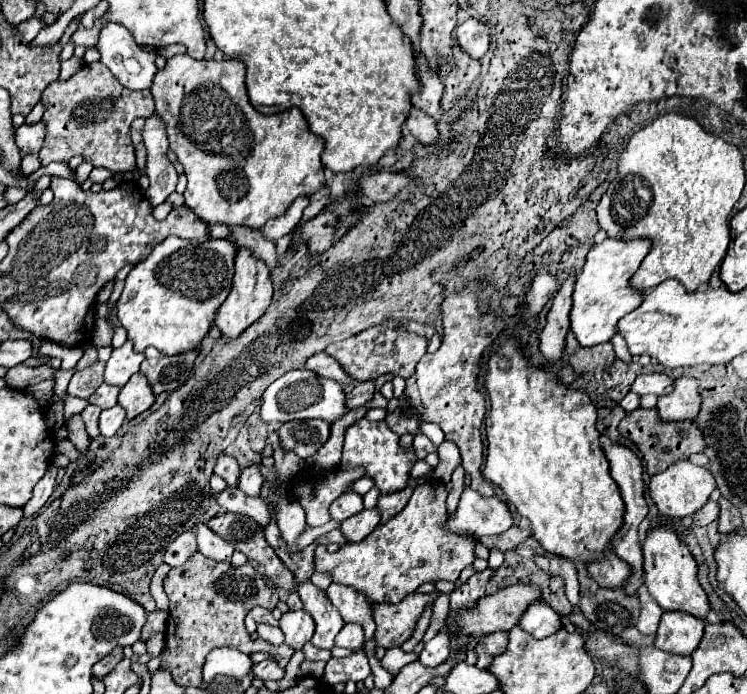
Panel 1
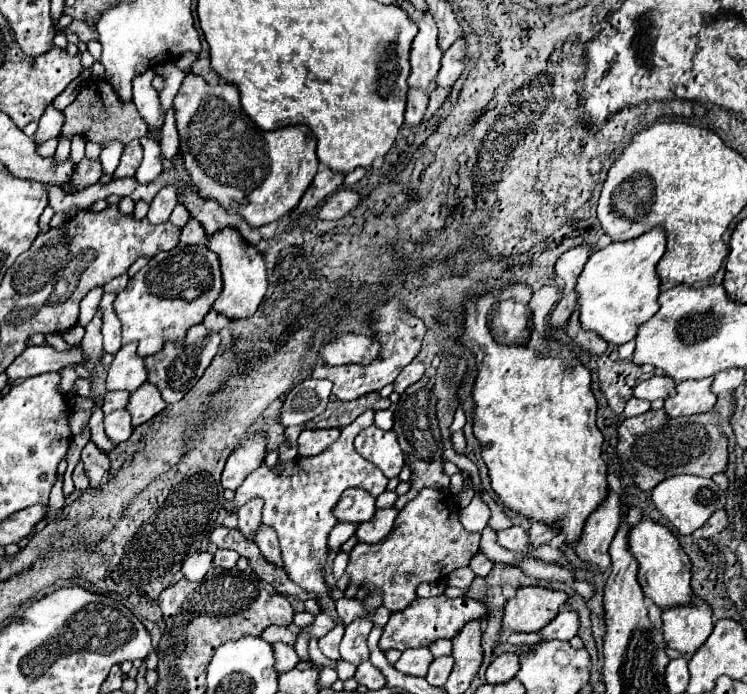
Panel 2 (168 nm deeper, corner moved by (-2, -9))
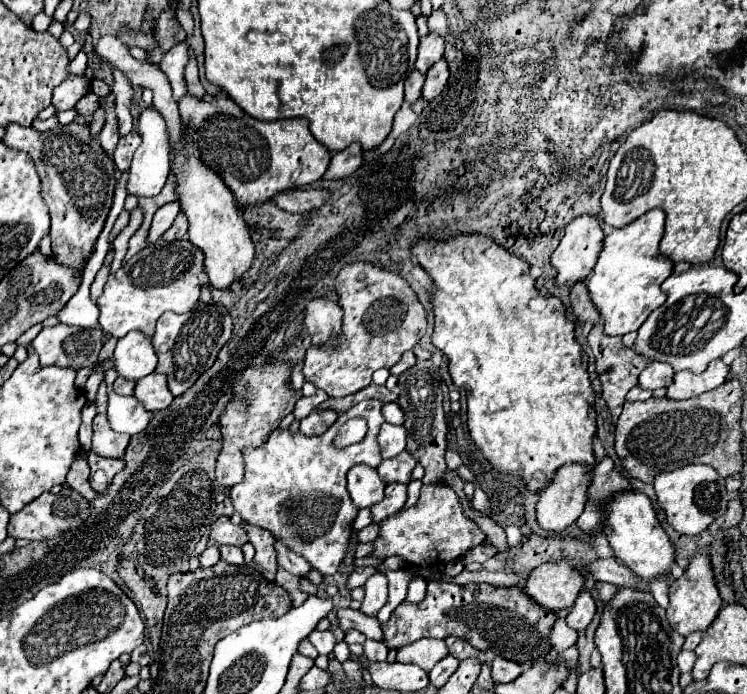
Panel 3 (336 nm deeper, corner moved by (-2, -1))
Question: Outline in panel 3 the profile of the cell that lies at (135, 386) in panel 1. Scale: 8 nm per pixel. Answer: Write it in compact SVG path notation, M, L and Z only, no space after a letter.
M157 372L137 380L135 398L141 400L141 404L151 412L159 412L173 402L173 396L167 388L167 378Z

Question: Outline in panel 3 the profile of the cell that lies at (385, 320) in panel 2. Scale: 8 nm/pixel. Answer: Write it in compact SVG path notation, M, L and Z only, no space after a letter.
M357 260L345 264L335 278L335 290L339 294L339 306L343 308L341 334L321 346L309 346L303 376L331 398L341 398L369 386L375 370L391 368L403 352L421 340L427 330L427 310L407 280L369 262Z

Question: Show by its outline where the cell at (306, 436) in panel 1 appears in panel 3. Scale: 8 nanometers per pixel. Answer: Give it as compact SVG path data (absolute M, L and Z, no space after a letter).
M313 410L307 418L301 420L301 432L307 432L307 436L317 436L325 432L335 420L337 420L335 410Z

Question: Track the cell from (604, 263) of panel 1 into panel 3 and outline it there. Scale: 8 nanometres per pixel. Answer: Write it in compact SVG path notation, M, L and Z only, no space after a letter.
M655 208L631 224L615 228L603 242L593 274L587 278L587 288L591 300L603 316L603 326L609 336L623 336L639 330L647 316L667 300L665 292L661 290L661 282L673 274L673 262L659 252L663 224L665 212Z

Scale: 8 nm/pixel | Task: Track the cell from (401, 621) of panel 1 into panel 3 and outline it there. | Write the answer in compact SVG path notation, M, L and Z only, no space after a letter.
M429 582L427 588L427 598L419 604L403 602L395 608L391 618L383 624L385 632L385 646L387 648L403 648L405 644L411 644L421 638L439 638L445 640L449 636L459 636L465 638L473 648L477 650L495 650L499 656L525 664L525 662L535 662L541 656L547 656L551 652L551 630L557 620L557 614L547 608L539 608L539 604L527 596L527 592L519 586L511 588L497 588L489 584L469 584L469 586L459 586L459 584L447 584L447 582Z

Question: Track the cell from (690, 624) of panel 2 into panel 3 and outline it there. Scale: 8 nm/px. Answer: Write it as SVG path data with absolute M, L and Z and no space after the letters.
M701 552L691 560L685 574L679 580L675 580L675 584L671 584L667 620L679 634L689 636L695 630L707 630L707 626L715 620L721 606L723 606L723 602L721 602L721 596L717 590L717 582L713 576L709 554Z

